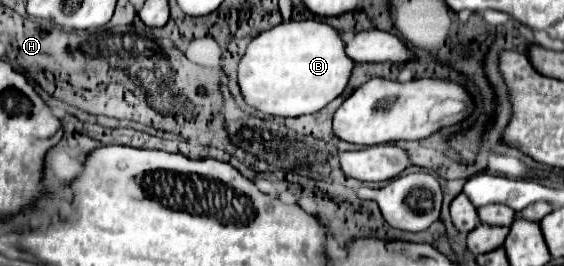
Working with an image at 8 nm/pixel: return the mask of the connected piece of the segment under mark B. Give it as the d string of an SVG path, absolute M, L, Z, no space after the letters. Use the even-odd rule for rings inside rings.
M318 20L282 22L256 36L238 68L244 100L272 116L314 114L338 98L352 76L354 60L344 52L344 34Z

